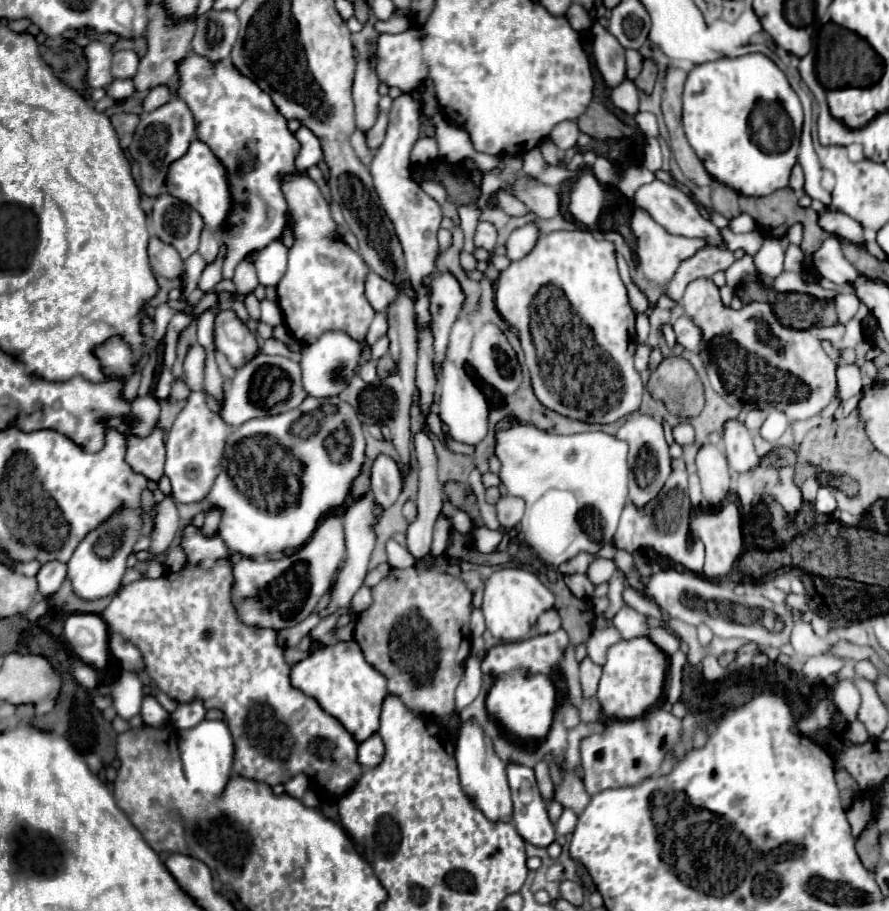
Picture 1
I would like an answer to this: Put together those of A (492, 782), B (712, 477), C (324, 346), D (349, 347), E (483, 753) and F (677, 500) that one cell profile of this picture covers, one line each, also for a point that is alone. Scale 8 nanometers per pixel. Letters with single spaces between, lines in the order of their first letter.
A E
B
C D
F

